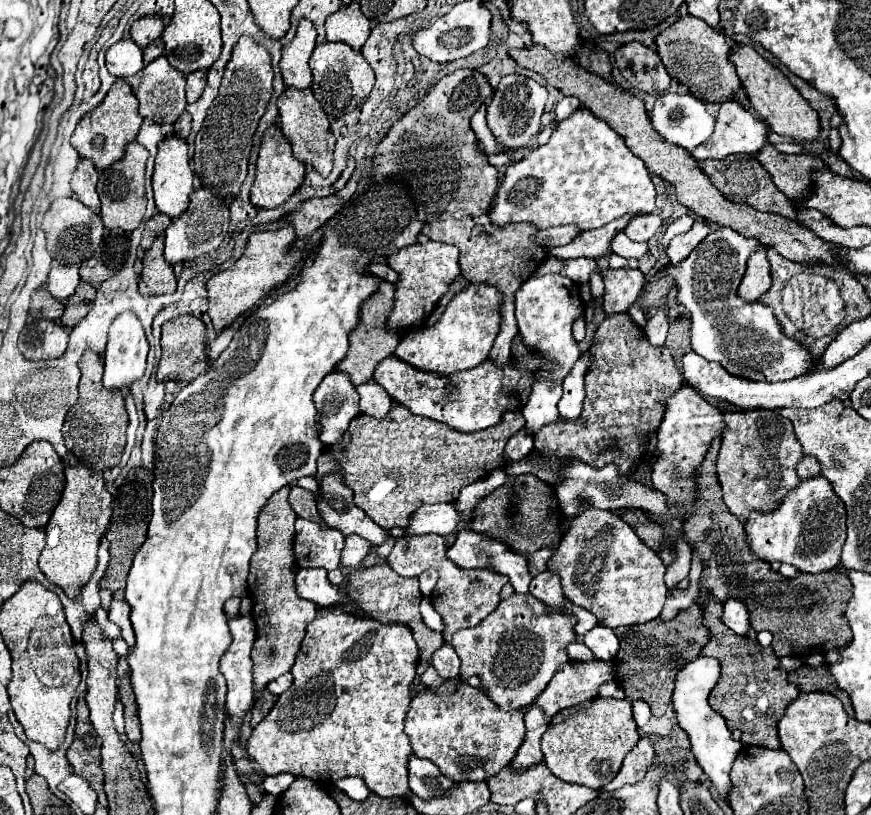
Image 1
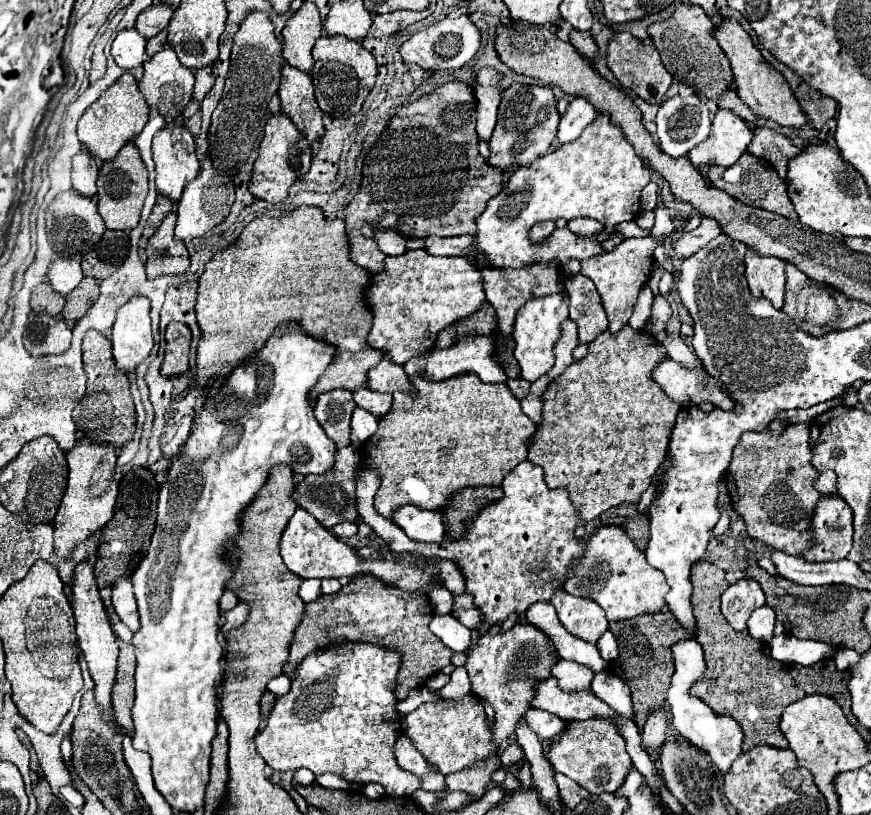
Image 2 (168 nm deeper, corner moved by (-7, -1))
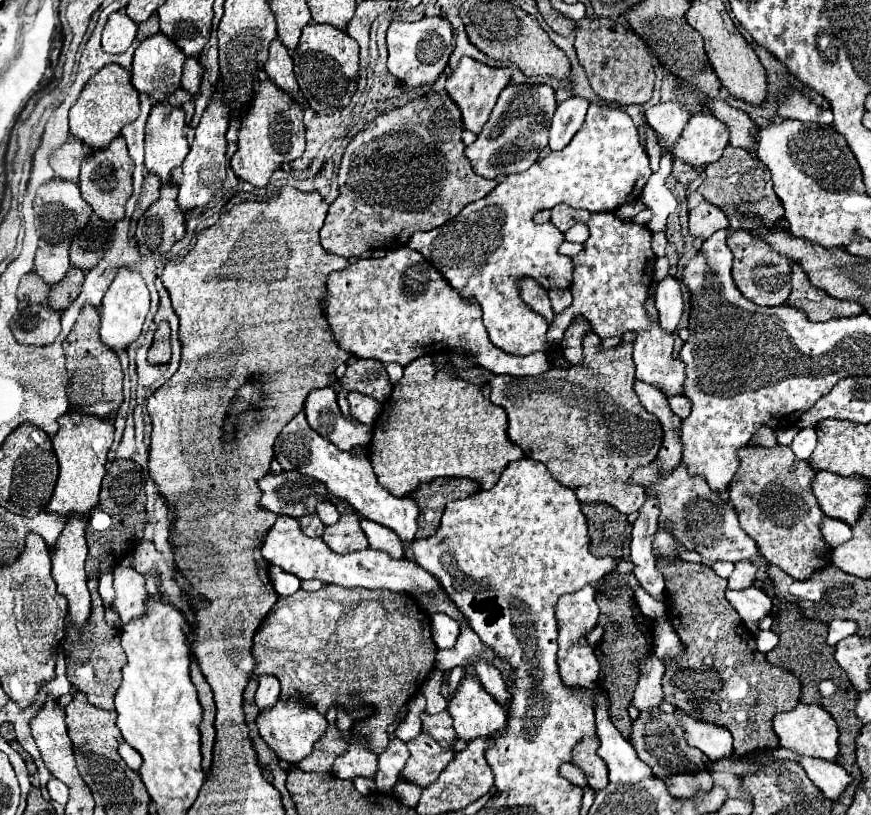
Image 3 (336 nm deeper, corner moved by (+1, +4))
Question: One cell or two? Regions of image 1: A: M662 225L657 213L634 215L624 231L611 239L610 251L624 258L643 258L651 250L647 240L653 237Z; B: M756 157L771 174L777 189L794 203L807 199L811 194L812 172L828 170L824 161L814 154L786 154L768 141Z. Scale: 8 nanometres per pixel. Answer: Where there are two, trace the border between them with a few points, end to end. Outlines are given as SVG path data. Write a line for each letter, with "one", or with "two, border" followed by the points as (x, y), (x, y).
A: two, border (624, 230), (624, 233), (632, 241), (646, 242)
B: one

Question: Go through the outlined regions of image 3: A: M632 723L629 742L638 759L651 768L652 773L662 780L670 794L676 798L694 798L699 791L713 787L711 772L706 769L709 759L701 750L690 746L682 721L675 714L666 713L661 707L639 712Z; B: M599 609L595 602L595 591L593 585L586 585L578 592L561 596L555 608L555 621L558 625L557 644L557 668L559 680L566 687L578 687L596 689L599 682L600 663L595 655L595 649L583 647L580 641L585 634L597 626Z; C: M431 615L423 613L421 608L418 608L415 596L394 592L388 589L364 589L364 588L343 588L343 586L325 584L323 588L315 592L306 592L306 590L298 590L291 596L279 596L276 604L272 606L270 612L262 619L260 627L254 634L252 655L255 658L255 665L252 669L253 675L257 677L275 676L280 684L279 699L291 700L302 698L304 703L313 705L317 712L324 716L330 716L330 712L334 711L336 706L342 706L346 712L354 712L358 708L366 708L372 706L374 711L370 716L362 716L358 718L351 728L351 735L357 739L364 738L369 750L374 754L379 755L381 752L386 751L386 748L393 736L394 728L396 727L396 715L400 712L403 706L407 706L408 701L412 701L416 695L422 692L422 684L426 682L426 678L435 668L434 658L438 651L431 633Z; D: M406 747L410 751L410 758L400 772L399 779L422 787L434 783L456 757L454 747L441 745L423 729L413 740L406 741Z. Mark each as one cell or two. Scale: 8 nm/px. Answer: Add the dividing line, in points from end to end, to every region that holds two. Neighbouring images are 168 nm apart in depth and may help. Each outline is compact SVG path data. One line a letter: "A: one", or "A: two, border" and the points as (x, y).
A: one
B: one
C: one
D: one

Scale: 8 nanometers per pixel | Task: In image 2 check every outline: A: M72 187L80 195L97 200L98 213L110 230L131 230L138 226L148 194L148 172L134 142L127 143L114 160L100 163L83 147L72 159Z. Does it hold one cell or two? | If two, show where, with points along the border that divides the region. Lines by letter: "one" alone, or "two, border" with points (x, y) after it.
A: two, border (100, 163), (95, 183), (97, 199)

